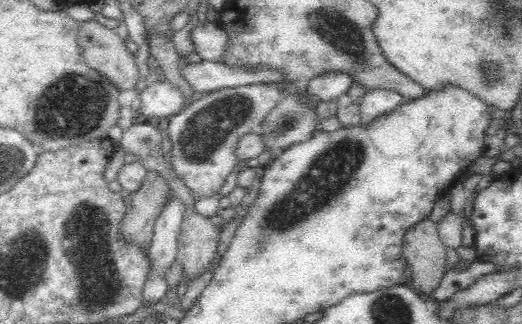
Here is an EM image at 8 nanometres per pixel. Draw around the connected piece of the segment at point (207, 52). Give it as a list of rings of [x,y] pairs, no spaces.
[[[214,22],[198,25],[191,31],[190,39],[196,53],[203,60],[214,62],[219,62],[225,56],[229,42],[227,33]]]

